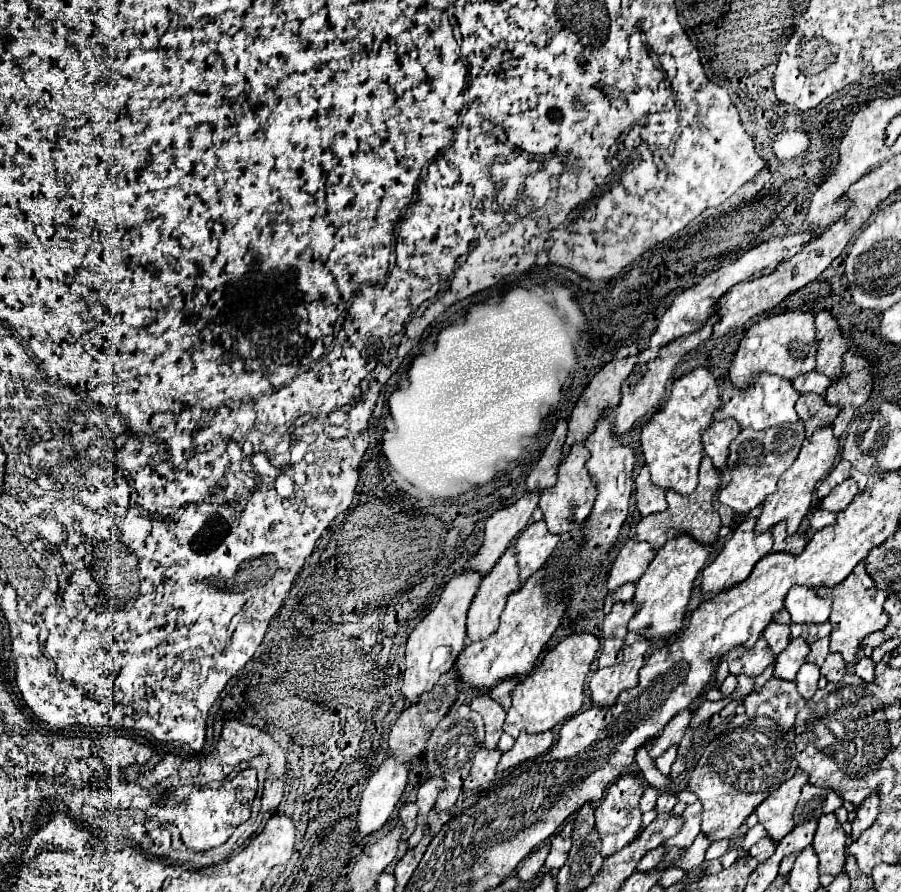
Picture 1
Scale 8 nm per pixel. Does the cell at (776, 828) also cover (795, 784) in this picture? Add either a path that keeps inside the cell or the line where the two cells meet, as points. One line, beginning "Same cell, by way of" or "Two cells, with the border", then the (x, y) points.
Same cell, by way of (788, 806)

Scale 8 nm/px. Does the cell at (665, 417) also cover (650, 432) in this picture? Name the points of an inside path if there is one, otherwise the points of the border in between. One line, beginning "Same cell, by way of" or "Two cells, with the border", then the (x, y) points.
Same cell, by way of (655, 426)

